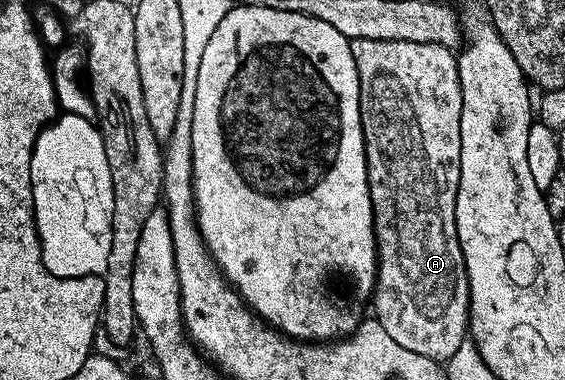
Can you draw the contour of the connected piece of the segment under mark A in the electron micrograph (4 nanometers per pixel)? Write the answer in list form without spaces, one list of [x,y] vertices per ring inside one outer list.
[[[354,38],[350,43],[359,76],[361,128],[365,140],[369,196],[373,204],[373,224],[375,225],[377,269],[373,317],[381,324],[381,328],[385,328],[385,332],[389,332],[389,336],[393,336],[393,340],[397,340],[397,344],[401,344],[401,348],[409,348],[409,352],[417,352],[420,356],[429,356],[433,360],[446,363],[447,359],[453,356],[453,352],[457,352],[457,348],[461,348],[461,344],[468,341],[471,320],[469,280],[455,223],[457,188],[461,180],[461,108],[463,107],[459,64],[452,50],[437,44],[413,44],[405,40],[361,40],[360,38]]]

